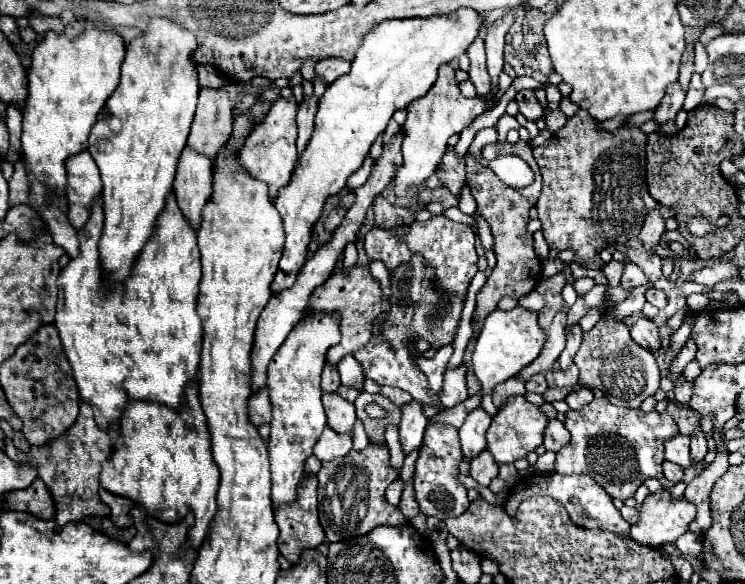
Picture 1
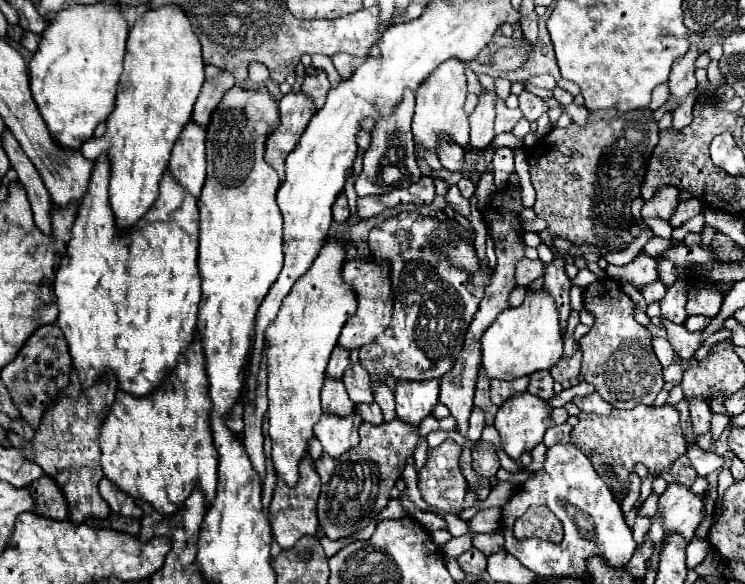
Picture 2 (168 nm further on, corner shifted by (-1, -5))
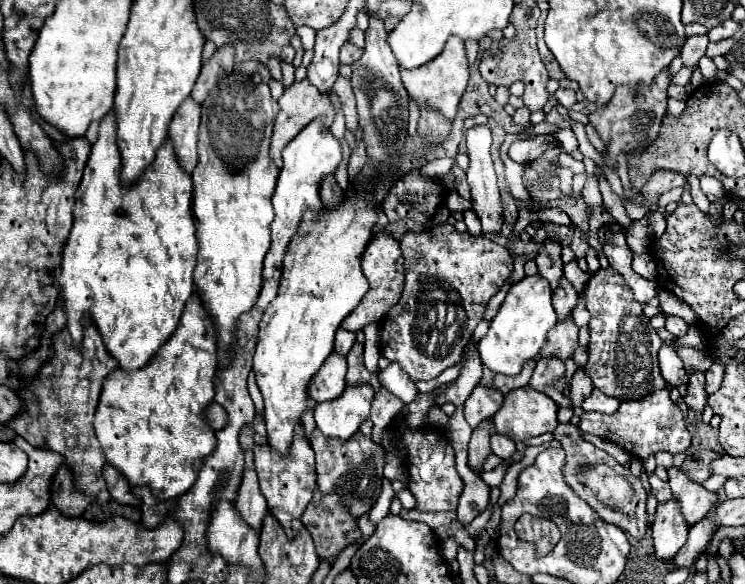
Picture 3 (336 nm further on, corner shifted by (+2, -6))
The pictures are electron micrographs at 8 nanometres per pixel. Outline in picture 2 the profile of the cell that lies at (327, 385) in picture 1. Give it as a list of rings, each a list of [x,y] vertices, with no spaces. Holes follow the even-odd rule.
[[[336,346],[332,356],[330,356],[326,374],[332,376],[332,378],[342,378],[344,370],[348,368],[348,358],[350,358],[350,352],[348,350],[340,350],[340,346]]]

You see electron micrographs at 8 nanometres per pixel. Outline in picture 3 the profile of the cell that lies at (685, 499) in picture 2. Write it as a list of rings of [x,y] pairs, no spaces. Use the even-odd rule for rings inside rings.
[[[677,467],[669,469],[669,485],[675,501],[681,507],[681,513],[689,525],[701,521],[717,503],[717,493],[703,489],[699,483],[693,483]]]

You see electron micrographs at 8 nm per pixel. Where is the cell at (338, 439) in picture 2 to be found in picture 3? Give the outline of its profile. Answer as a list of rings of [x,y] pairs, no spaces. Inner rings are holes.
[[[371,385],[347,387],[337,403],[321,403],[315,407],[317,429],[333,439],[351,439],[363,421],[371,417],[371,403],[375,391]]]

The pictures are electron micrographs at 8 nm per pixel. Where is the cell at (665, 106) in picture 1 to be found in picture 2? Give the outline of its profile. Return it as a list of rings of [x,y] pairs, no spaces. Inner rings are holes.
[[[690,46],[688,52],[680,58],[676,58],[672,72],[670,72],[670,94],[684,98],[688,92],[692,92],[696,88],[696,78],[694,78],[694,70],[696,70],[696,58],[700,56],[700,48],[698,46]]]

